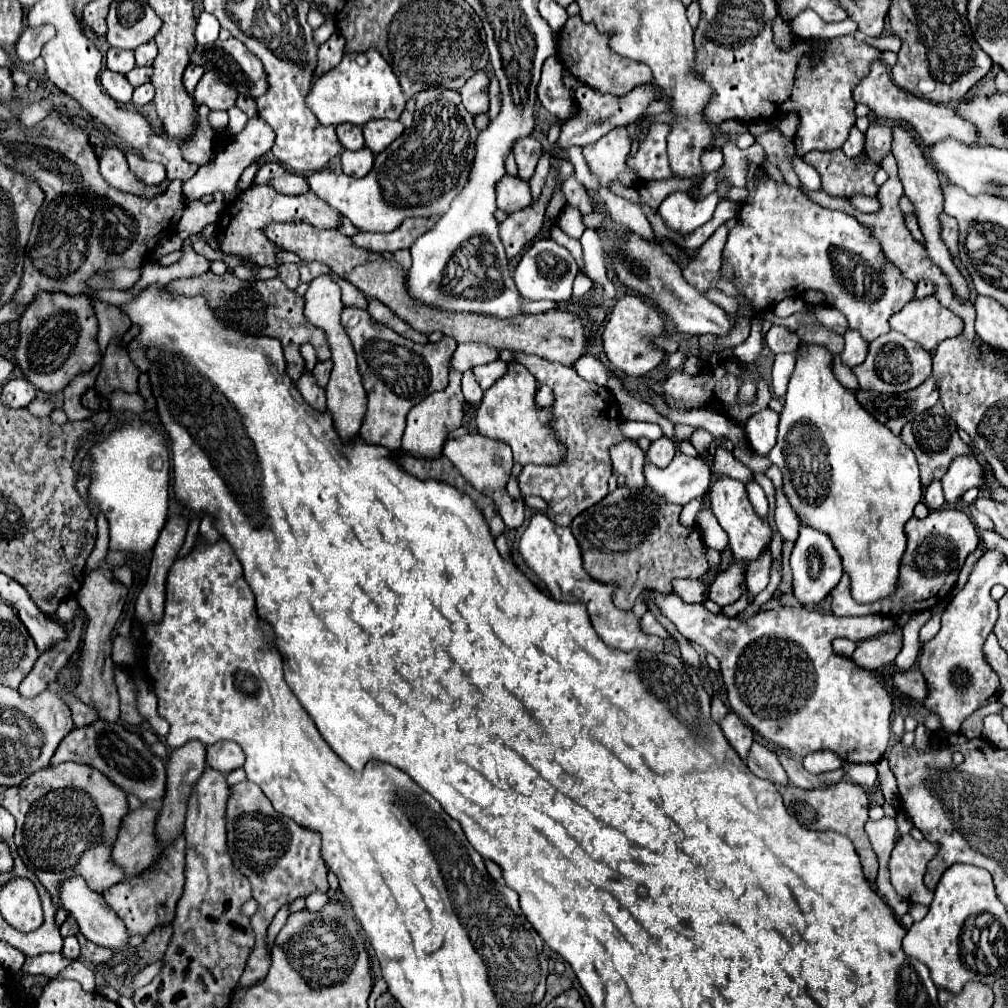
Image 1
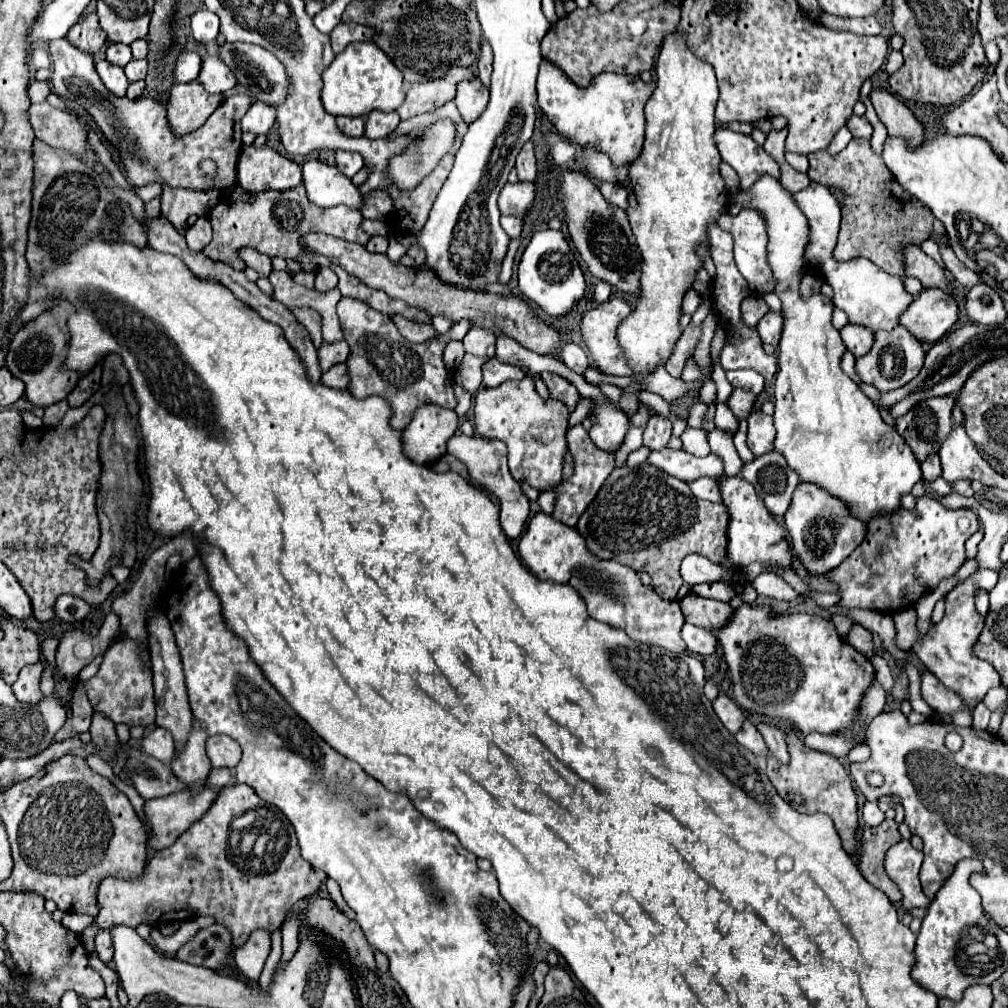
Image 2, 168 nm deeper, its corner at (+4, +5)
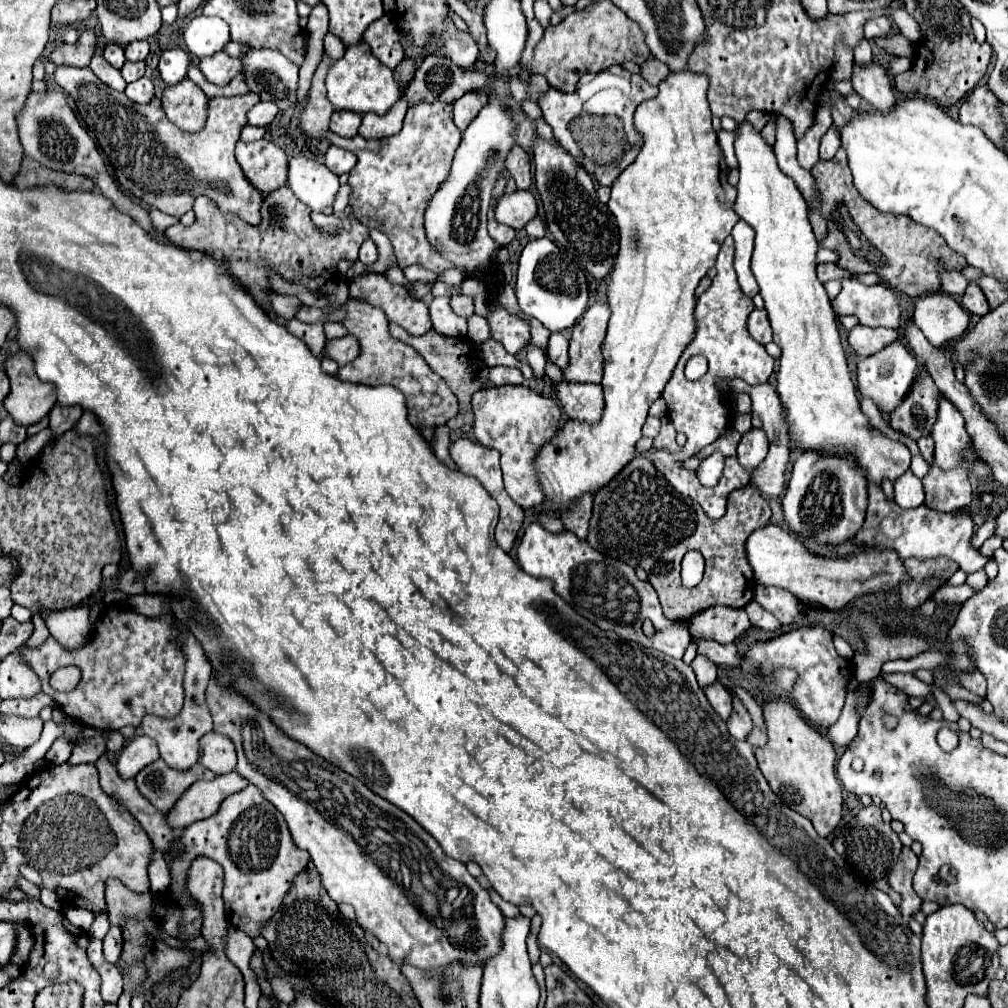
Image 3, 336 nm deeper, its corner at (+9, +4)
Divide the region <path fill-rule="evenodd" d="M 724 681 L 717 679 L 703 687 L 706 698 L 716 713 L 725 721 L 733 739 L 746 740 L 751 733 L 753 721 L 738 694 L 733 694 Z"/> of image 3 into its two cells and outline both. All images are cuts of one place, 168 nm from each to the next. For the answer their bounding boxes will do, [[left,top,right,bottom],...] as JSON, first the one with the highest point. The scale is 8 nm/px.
[[703,679,732,722],[726,694,753,740]]

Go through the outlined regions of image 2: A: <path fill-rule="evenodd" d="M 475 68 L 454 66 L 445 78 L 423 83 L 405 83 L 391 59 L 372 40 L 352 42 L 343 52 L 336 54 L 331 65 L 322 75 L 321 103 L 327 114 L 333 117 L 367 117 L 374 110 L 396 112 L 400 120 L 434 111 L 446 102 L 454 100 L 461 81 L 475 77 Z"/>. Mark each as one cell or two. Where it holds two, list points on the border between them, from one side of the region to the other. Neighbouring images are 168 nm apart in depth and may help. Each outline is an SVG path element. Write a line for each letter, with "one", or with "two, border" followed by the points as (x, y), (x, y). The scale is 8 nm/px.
A: two, border (405, 83), (403, 87), (405, 96), (396, 108), (396, 111)

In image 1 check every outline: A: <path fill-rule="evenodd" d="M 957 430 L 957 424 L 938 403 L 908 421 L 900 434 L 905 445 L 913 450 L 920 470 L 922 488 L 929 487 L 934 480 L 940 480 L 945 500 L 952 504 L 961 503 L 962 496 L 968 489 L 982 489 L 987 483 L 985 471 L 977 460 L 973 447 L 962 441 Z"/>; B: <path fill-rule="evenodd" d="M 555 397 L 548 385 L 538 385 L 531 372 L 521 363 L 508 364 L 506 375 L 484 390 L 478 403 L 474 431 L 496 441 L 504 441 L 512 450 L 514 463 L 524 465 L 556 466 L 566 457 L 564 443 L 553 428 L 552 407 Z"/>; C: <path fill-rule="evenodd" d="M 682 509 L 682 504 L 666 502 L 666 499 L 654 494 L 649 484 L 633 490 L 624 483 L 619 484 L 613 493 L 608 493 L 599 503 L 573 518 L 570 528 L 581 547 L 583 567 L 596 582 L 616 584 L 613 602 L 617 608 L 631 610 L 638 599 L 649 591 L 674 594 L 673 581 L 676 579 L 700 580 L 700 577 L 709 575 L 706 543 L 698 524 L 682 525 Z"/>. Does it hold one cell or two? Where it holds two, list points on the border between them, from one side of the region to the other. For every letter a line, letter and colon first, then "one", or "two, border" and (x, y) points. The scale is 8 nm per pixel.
A: two, border (973, 452), (957, 455), (949, 463), (940, 480)
B: two, border (539, 385), (536, 390), (535, 401), (540, 406), (549, 408)
C: one

